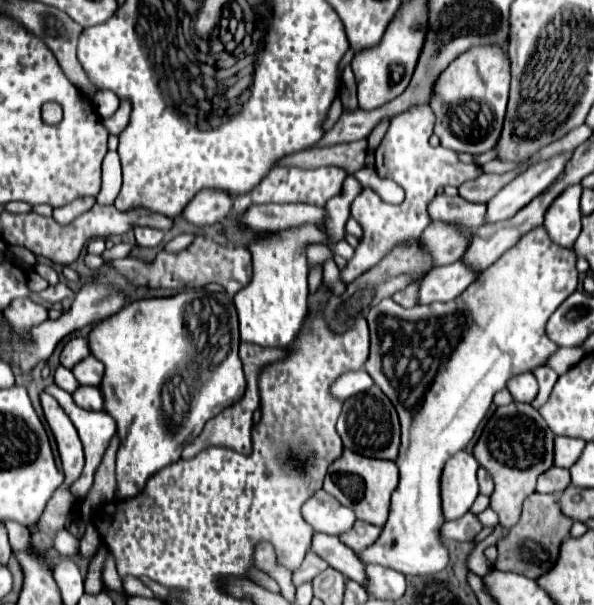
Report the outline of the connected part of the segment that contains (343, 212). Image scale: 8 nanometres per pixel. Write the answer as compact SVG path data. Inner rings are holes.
M350 175L346 177L342 191L326 203L326 235L328 235L326 245L328 247L344 239L344 225L350 217L350 205L360 195L360 191L362 191L362 185Z

